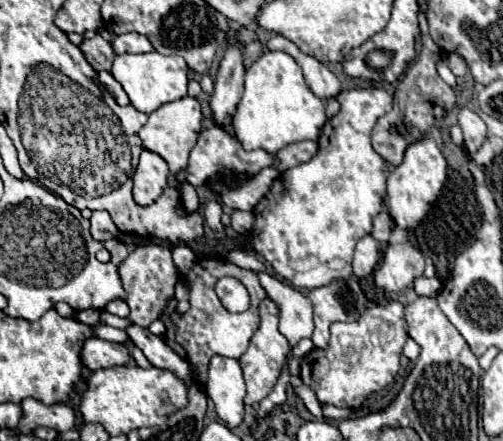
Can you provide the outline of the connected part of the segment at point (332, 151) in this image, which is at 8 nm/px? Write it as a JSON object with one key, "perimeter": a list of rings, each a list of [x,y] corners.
{"perimeter":[[[371,87],[371,89],[351,89],[345,93],[341,91],[337,101],[341,105],[341,111],[325,123],[318,139],[319,153],[309,163],[285,171],[273,183],[271,191],[255,207],[259,225],[255,225],[257,233],[253,229],[255,237],[249,237],[253,249],[281,277],[291,281],[295,287],[303,289],[315,289],[329,285],[331,281],[351,277],[355,243],[371,233],[371,221],[383,209],[385,181],[387,181],[385,161],[371,147],[371,129],[377,123],[377,119],[391,109],[393,97],[389,97],[389,93],[383,89]]]}

